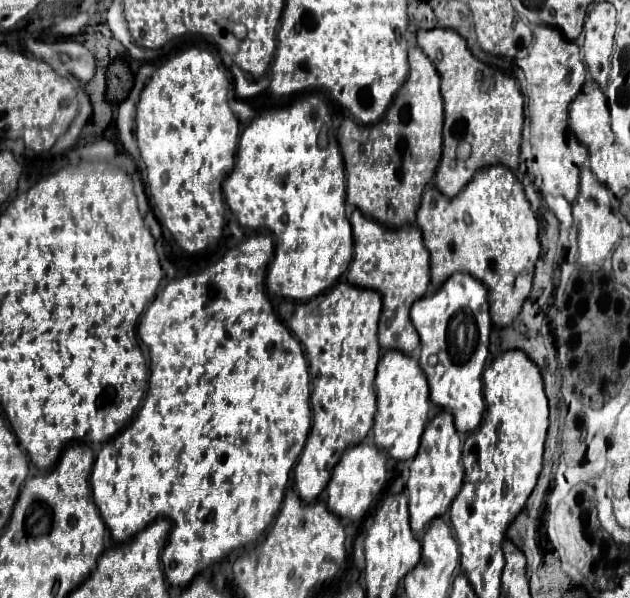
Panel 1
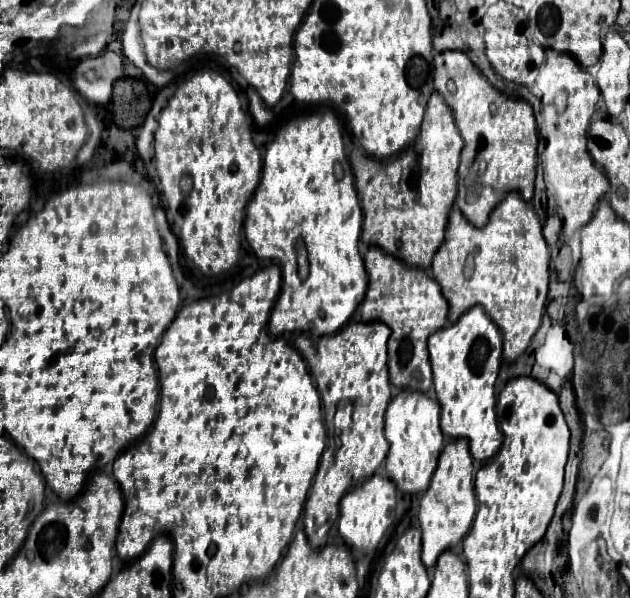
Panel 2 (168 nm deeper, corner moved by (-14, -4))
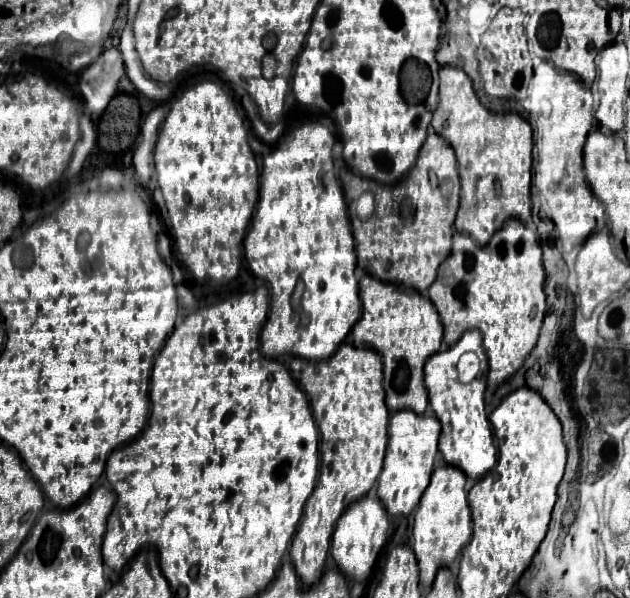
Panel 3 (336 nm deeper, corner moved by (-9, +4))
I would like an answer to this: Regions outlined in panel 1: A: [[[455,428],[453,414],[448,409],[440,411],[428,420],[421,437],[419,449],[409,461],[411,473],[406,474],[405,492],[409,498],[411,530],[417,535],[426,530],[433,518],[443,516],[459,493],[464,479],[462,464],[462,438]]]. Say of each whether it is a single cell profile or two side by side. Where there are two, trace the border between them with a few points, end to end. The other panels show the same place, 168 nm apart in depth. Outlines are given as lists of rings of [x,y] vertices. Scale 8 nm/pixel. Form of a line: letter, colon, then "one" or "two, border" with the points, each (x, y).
A: one

